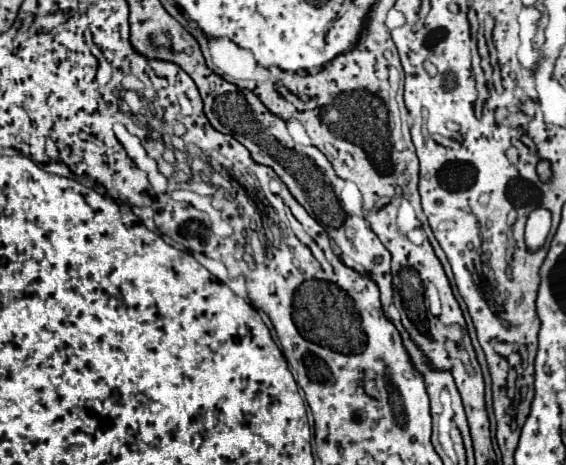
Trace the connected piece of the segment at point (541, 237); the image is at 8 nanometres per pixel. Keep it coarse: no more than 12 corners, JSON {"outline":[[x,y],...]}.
{"outline":[[546,209],[530,213],[526,223],[526,247],[538,251],[550,231]]}

